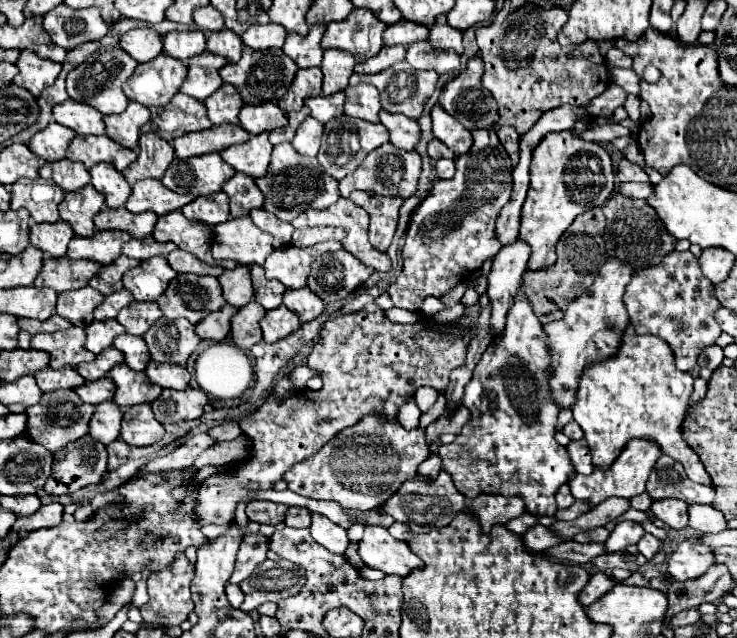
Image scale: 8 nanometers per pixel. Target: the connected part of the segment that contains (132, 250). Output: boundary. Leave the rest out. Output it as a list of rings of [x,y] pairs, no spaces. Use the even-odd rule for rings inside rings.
[[[147,236],[147,238],[131,238],[127,244],[123,244],[123,254],[129,256],[129,258],[137,258],[137,260],[147,260],[151,256],[157,256],[157,254],[167,254],[167,252],[173,252],[175,250],[175,244],[171,242],[155,242],[153,236]]]

